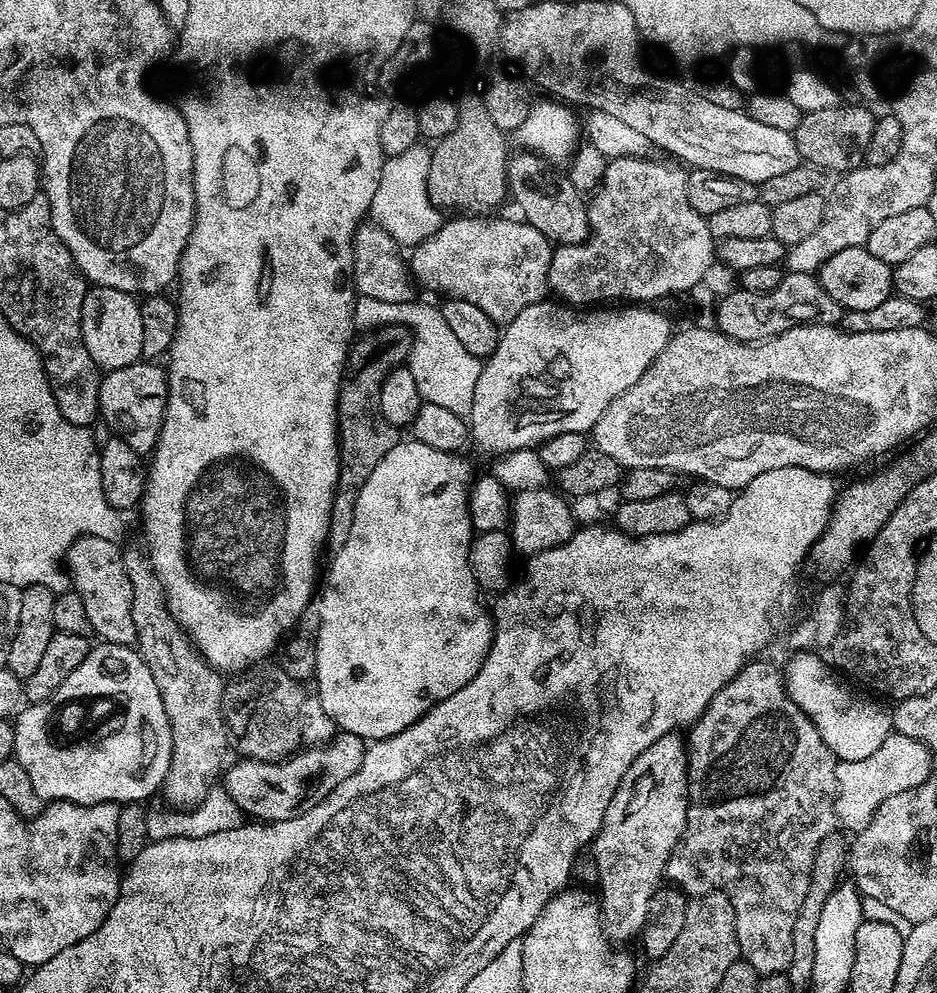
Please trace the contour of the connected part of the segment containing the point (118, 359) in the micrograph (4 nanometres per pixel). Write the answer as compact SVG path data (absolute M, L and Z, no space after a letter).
M89 287L82 302L82 338L86 350L90 350L90 358L94 358L96 367L111 370L130 366L142 357L142 314L137 297L131 292Z

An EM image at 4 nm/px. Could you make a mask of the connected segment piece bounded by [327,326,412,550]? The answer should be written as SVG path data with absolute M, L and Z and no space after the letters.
M385 326L367 333L364 345L360 348L360 356L364 361L360 364L360 356L356 350L349 351L346 361L347 368L340 386L340 403L338 405L338 443L340 445L340 477L336 483L336 497L332 500L332 521L328 523L329 545L338 550L346 542L350 534L350 526L354 522L354 506L358 502L358 494L362 486L366 486L366 478L374 474L374 466L394 450L396 444L401 443L401 433L380 412L380 391L382 382L392 373L393 368L401 367L412 352L412 330L407 326Z

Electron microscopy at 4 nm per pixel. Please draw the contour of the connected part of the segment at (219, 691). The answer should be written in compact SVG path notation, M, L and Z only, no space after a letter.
M136 548L127 549L124 552L124 565L126 574L132 583L132 617L136 627L138 651L146 662L146 666L150 668L150 674L154 674L154 682L162 694L162 706L166 710L166 718L170 722L172 757L170 758L170 770L162 785L162 796L169 800L167 803L173 809L192 809L200 804L213 788L217 787L222 776L222 769L225 767L224 755L228 752L228 728L224 725L224 712L226 716L225 677L200 655L196 645L189 640L187 632L170 614L164 591L148 562L147 555L141 549L140 552Z

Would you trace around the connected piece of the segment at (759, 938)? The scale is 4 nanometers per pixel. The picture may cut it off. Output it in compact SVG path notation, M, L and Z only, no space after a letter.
M753 658L740 669L740 672L726 686L722 686L722 690L718 690L718 694L714 694L711 704L708 705L706 711L696 719L695 724L691 725L689 736L686 736L686 751L687 751L687 772L688 772L688 809L686 810L686 822L684 833L681 834L680 840L677 842L676 848L672 852L672 856L666 862L664 877L669 885L675 886L681 890L688 898L702 897L709 893L714 893L717 890L722 890L728 896L730 904L734 908L734 926L738 946L740 947L740 955L743 960L750 966L754 966L754 970L760 973L761 976L769 976L775 972L787 973L790 966L790 958L792 957L792 947L794 946L794 922L798 918L798 910L802 910L802 902L806 899L806 890L810 886L810 874L814 866L814 854L818 850L818 846L822 842L822 838L826 838L837 827L838 821L836 818L836 806L834 797L836 794L836 766L837 759L833 756L832 751L826 746L826 742L822 742L822 738L818 734L818 730L813 726L812 719L793 702L792 697L786 691L786 680L780 672L772 664L767 664L766 661L760 660L764 658Z

